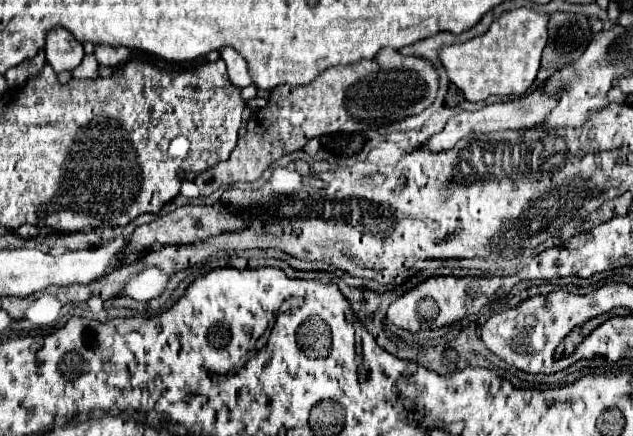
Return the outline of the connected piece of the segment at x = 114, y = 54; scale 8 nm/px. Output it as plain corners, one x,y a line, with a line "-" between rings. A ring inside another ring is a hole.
96,46
94,56
96,56
98,64
102,64
102,66
110,66
110,68
116,68
116,66
120,66
122,62
128,60
130,50
124,48
124,46
120,46
120,48
112,48
112,46

